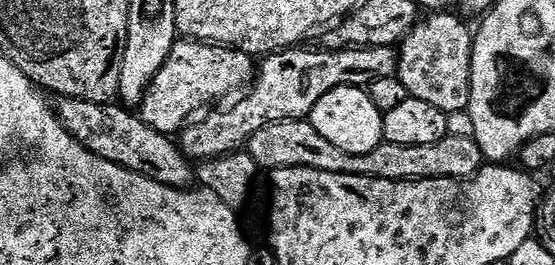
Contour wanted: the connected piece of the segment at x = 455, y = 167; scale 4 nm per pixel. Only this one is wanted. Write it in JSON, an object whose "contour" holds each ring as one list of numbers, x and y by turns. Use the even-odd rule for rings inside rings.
{"contour":[[287,119,281,123,266,125,246,144,246,151,252,155,260,169,278,167,309,167,343,175,374,175,378,179,471,179,486,160,475,138,454,137,448,134,434,145,403,147,393,143,380,143,370,153,351,155,338,145,330,145,311,121]]}

